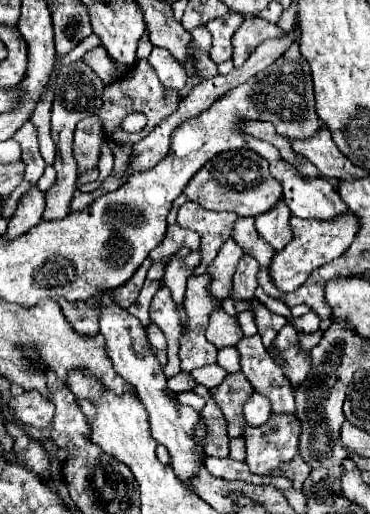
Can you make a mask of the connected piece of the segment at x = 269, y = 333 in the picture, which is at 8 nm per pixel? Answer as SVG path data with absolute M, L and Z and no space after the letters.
M250 298L246 300L250 304L250 310L254 312L254 320L256 320L256 326L258 326L258 334L262 336L262 342L266 346L266 350L270 352L270 356L274 358L274 362L278 362L280 366L284 366L284 360L280 358L280 352L276 350L274 346L274 338L278 334L278 330L282 326L286 326L286 318L280 316L280 314L274 314L270 312L266 306L262 306L260 300L256 298Z

